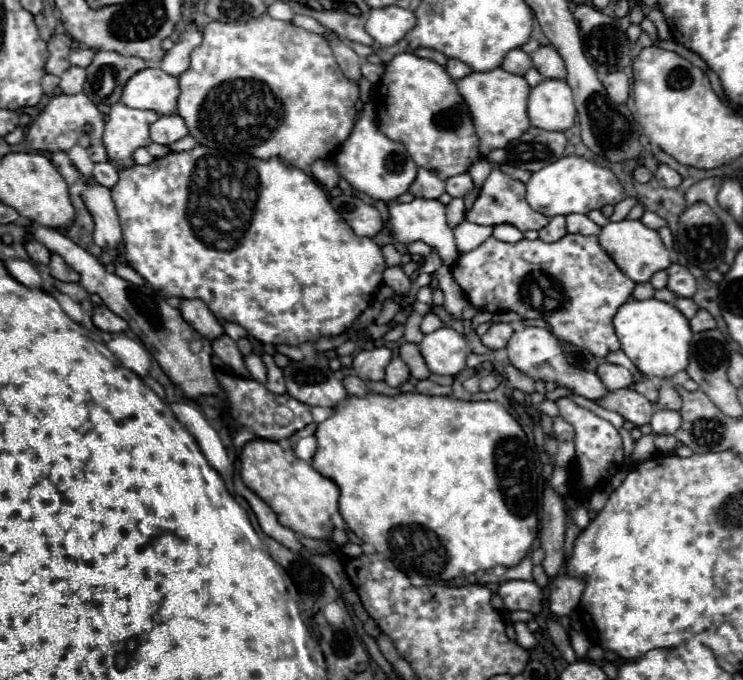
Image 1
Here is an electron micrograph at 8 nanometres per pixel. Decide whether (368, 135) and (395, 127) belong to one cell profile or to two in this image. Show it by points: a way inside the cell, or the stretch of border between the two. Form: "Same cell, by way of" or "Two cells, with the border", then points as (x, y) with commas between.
Two cells, with the border (377, 119), (377, 127), (389, 139), (402, 143), (418, 168)

